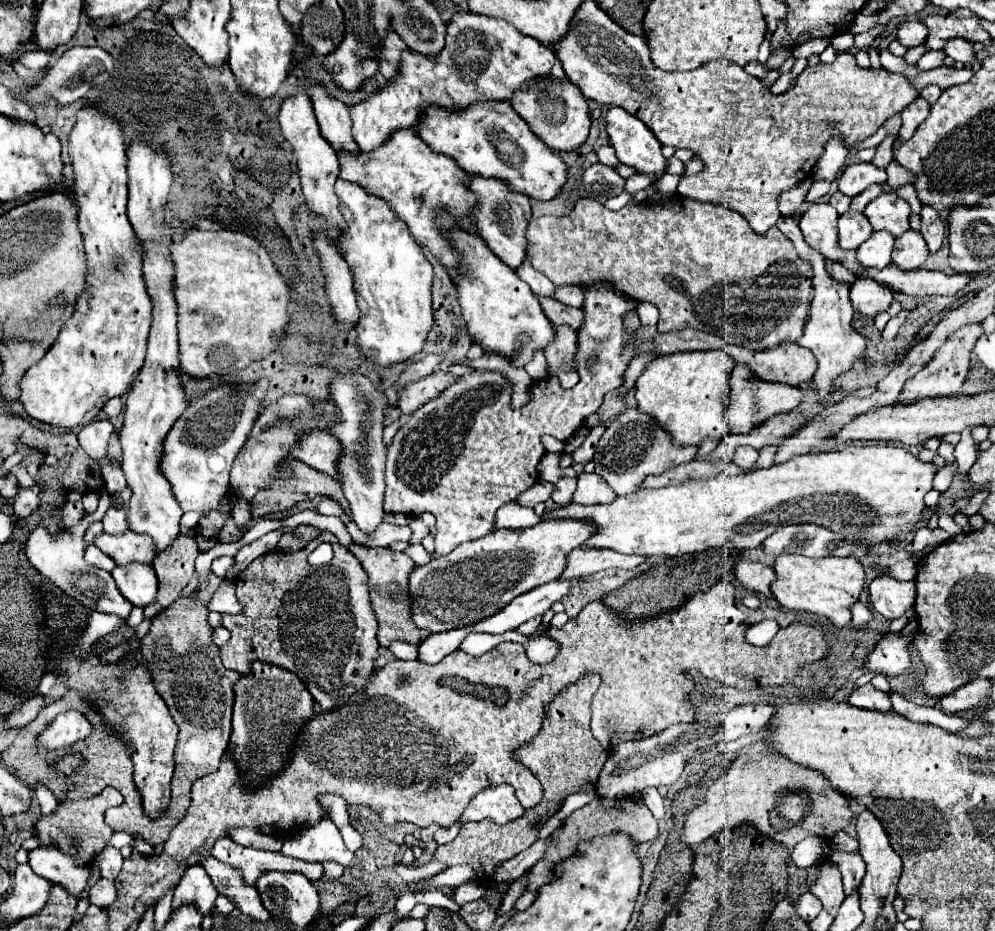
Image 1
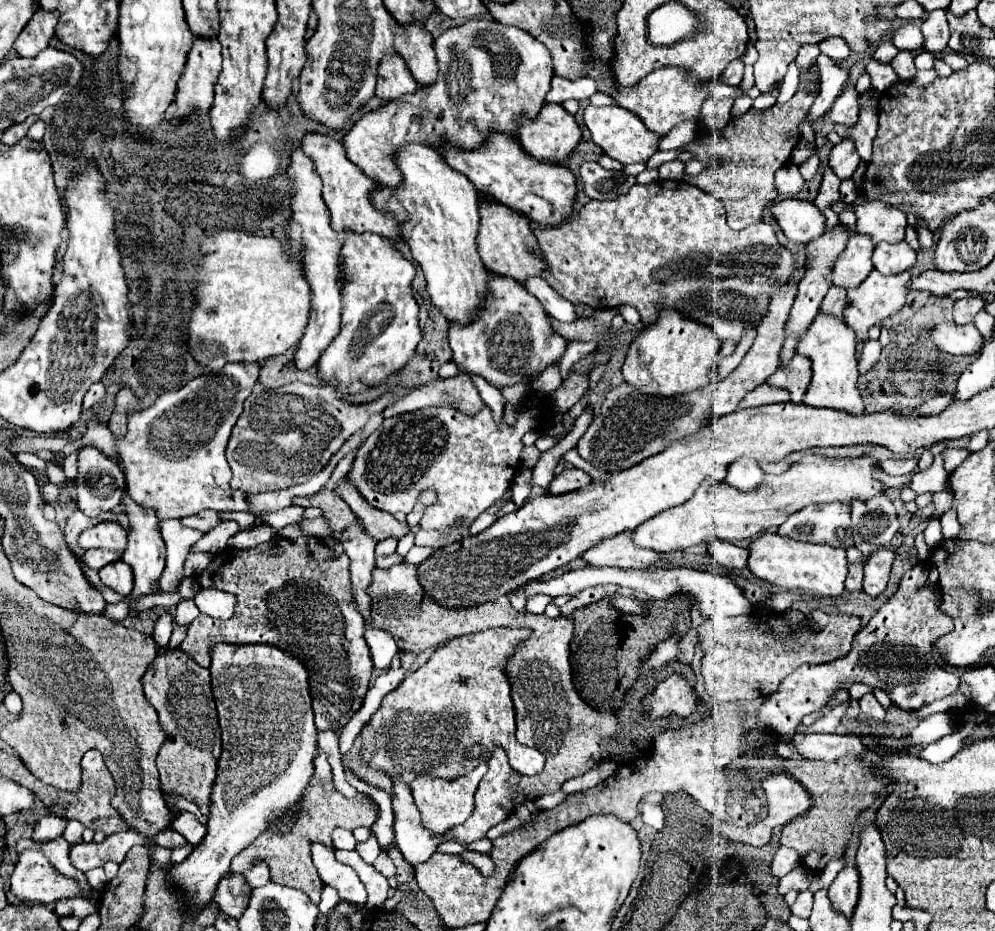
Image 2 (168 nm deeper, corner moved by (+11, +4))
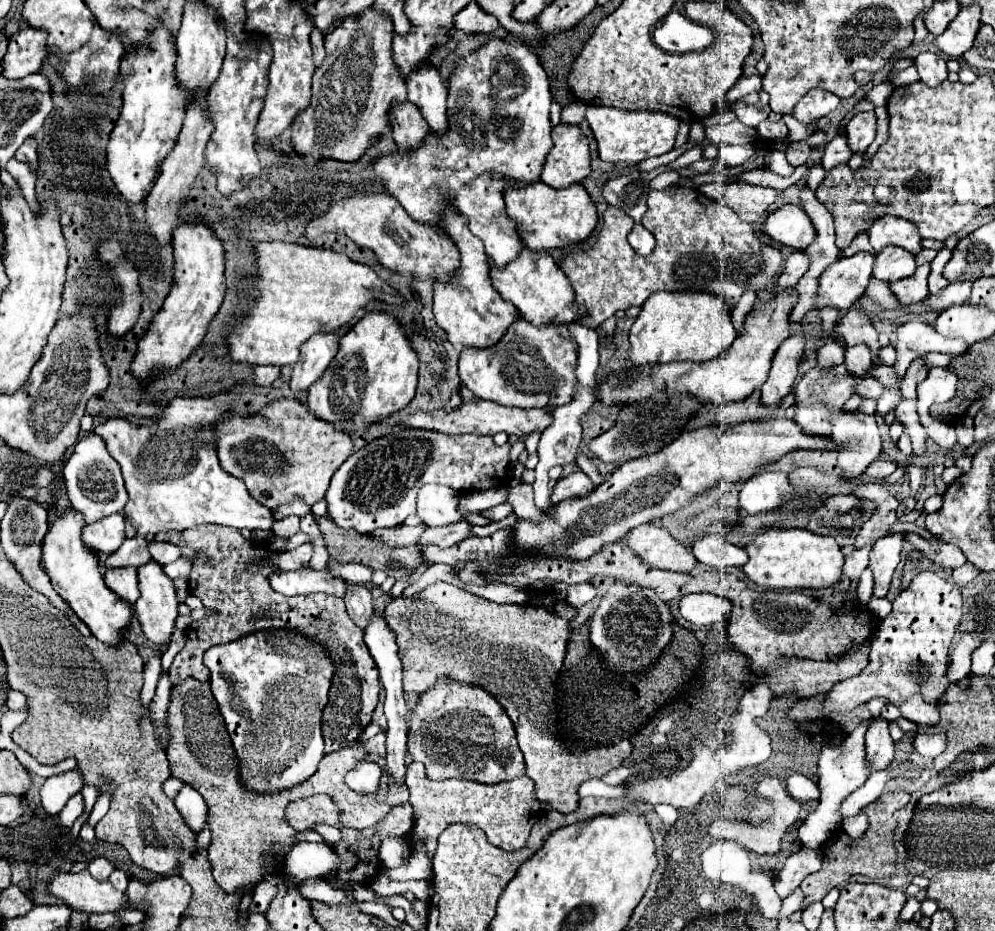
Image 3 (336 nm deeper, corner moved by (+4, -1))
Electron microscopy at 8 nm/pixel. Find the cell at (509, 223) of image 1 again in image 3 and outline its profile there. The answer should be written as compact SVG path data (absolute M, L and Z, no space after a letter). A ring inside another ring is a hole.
M522 246L518 258L514 262L508 262L502 270L494 266L488 260L490 274L492 274L492 286L500 296L508 302L512 302L522 318L526 318L530 324L542 324L542 322L554 322L554 324L564 324L576 320L584 310L576 308L574 302L574 290L566 278L566 274L556 266L554 258L548 252L542 250L530 250L528 246Z

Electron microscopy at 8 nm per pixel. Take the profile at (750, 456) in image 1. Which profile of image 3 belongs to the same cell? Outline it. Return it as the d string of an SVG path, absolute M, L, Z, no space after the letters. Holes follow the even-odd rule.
M760 472L740 490L740 508L748 514L772 510L784 502L786 492L790 492L790 482L784 472Z

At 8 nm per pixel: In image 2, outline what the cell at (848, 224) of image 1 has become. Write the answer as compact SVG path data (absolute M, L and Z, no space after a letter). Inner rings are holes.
M837 225L833 231L827 231L821 237L817 237L815 241L805 245L805 249L809 249L807 253L811 253L811 261L809 261L809 267L807 267L803 281L799 283L799 297L795 299L791 313L789 313L789 319L787 319L787 325L785 325L785 341L783 341L781 353L779 353L779 365L787 363L795 355L795 345L799 343L799 337L809 329L815 315L819 313L819 305L821 305L827 289L831 287L831 265L835 263L835 257L839 257L839 253L845 249L847 239L849 237L847 237L847 233L843 233L843 227Z

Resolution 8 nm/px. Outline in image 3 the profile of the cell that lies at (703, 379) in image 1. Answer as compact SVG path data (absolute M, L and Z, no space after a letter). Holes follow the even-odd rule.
M656 292L644 306L630 330L630 362L634 368L670 364L670 362L708 362L718 358L736 338L736 330L730 322L730 308L722 296L700 292Z

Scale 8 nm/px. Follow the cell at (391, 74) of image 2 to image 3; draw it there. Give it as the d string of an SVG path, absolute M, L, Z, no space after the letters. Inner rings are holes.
M394 102L394 110L390 110L390 116L392 134L398 148L412 150L420 146L420 142L430 130L420 110L412 102Z

